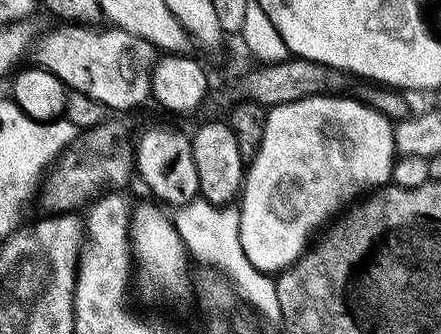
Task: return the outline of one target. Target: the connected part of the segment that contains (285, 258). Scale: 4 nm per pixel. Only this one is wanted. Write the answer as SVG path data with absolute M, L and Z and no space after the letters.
M316 94L313 98L272 107L266 113L263 140L256 156L248 163L239 195L239 236L243 250L251 264L265 274L287 269L305 253L311 239L330 219L340 215L366 192L372 192L392 179L394 123L364 101L341 97Z

